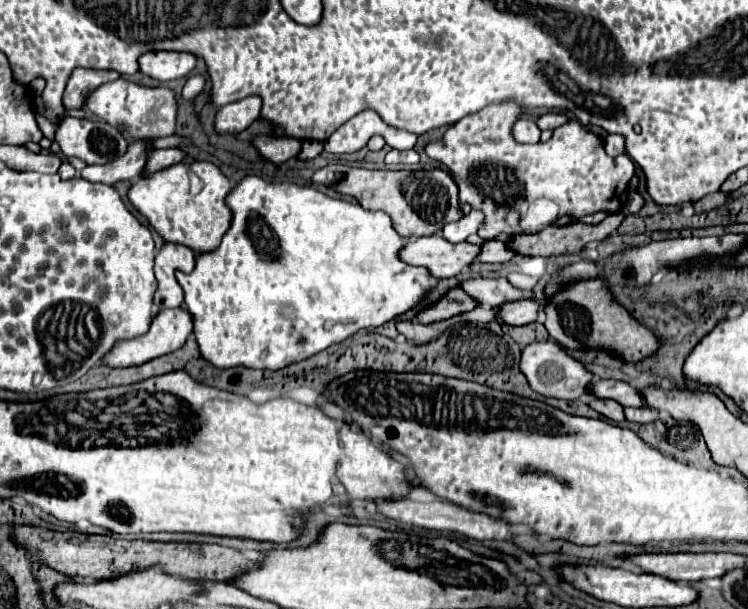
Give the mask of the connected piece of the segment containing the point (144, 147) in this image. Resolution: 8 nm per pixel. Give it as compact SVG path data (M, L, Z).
M137 138L127 146L127 152L121 158L115 158L103 166L87 166L81 170L81 176L89 182L115 184L117 180L139 178L145 170L149 154L153 152L153 138Z

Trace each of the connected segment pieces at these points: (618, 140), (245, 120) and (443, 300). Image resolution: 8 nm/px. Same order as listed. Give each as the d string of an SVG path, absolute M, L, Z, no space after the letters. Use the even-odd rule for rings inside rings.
M615 134L615 136L607 136L605 138L605 152L609 156L619 156L625 152L625 144L623 144L623 136Z
M247 96L243 100L225 104L217 110L215 130L221 134L237 134L245 130L251 122L255 122L261 114L261 98Z
M451 288L435 304L419 310L417 312L417 320L421 324L431 324L431 322L445 320L445 318L451 318L455 314L461 314L461 312L467 312L467 310L473 310L473 308L475 308L475 300L473 298L469 298L459 288Z

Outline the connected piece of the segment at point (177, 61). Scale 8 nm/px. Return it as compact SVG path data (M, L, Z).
M159 50L159 52L145 52L139 58L141 72L157 78L157 80L173 80L187 76L197 64L197 56L189 52L175 52L175 50Z

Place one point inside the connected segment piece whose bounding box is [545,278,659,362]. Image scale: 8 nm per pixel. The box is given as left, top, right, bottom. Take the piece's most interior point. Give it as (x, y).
(584, 315)

